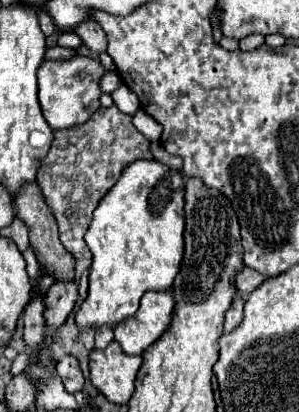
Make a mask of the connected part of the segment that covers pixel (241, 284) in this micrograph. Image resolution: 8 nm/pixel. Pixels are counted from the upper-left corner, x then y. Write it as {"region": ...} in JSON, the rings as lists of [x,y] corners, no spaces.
{"region":[[[243,268],[243,270],[237,274],[237,278],[235,278],[237,294],[239,294],[239,296],[251,294],[263,280],[265,280],[265,276],[261,276],[259,272],[255,272],[255,270],[251,270],[251,268]]]}

